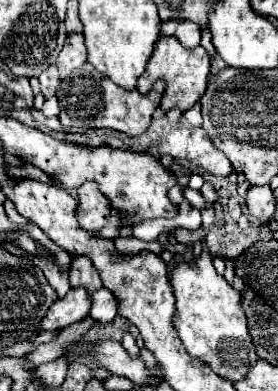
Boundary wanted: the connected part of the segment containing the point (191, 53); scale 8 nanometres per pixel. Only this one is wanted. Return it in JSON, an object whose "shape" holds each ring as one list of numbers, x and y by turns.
{"shape":[[163,35,155,45,155,51,153,51,153,55,149,59,147,71,139,77,137,91,147,93,157,79,163,79,167,83,167,91,165,91,165,95,161,99,161,109,169,111,169,109,177,107,181,111,187,111,203,97,205,87,207,87,207,79,209,79,209,71,211,71,209,55,207,55,207,51,203,47,185,49,175,37,165,37]]}

